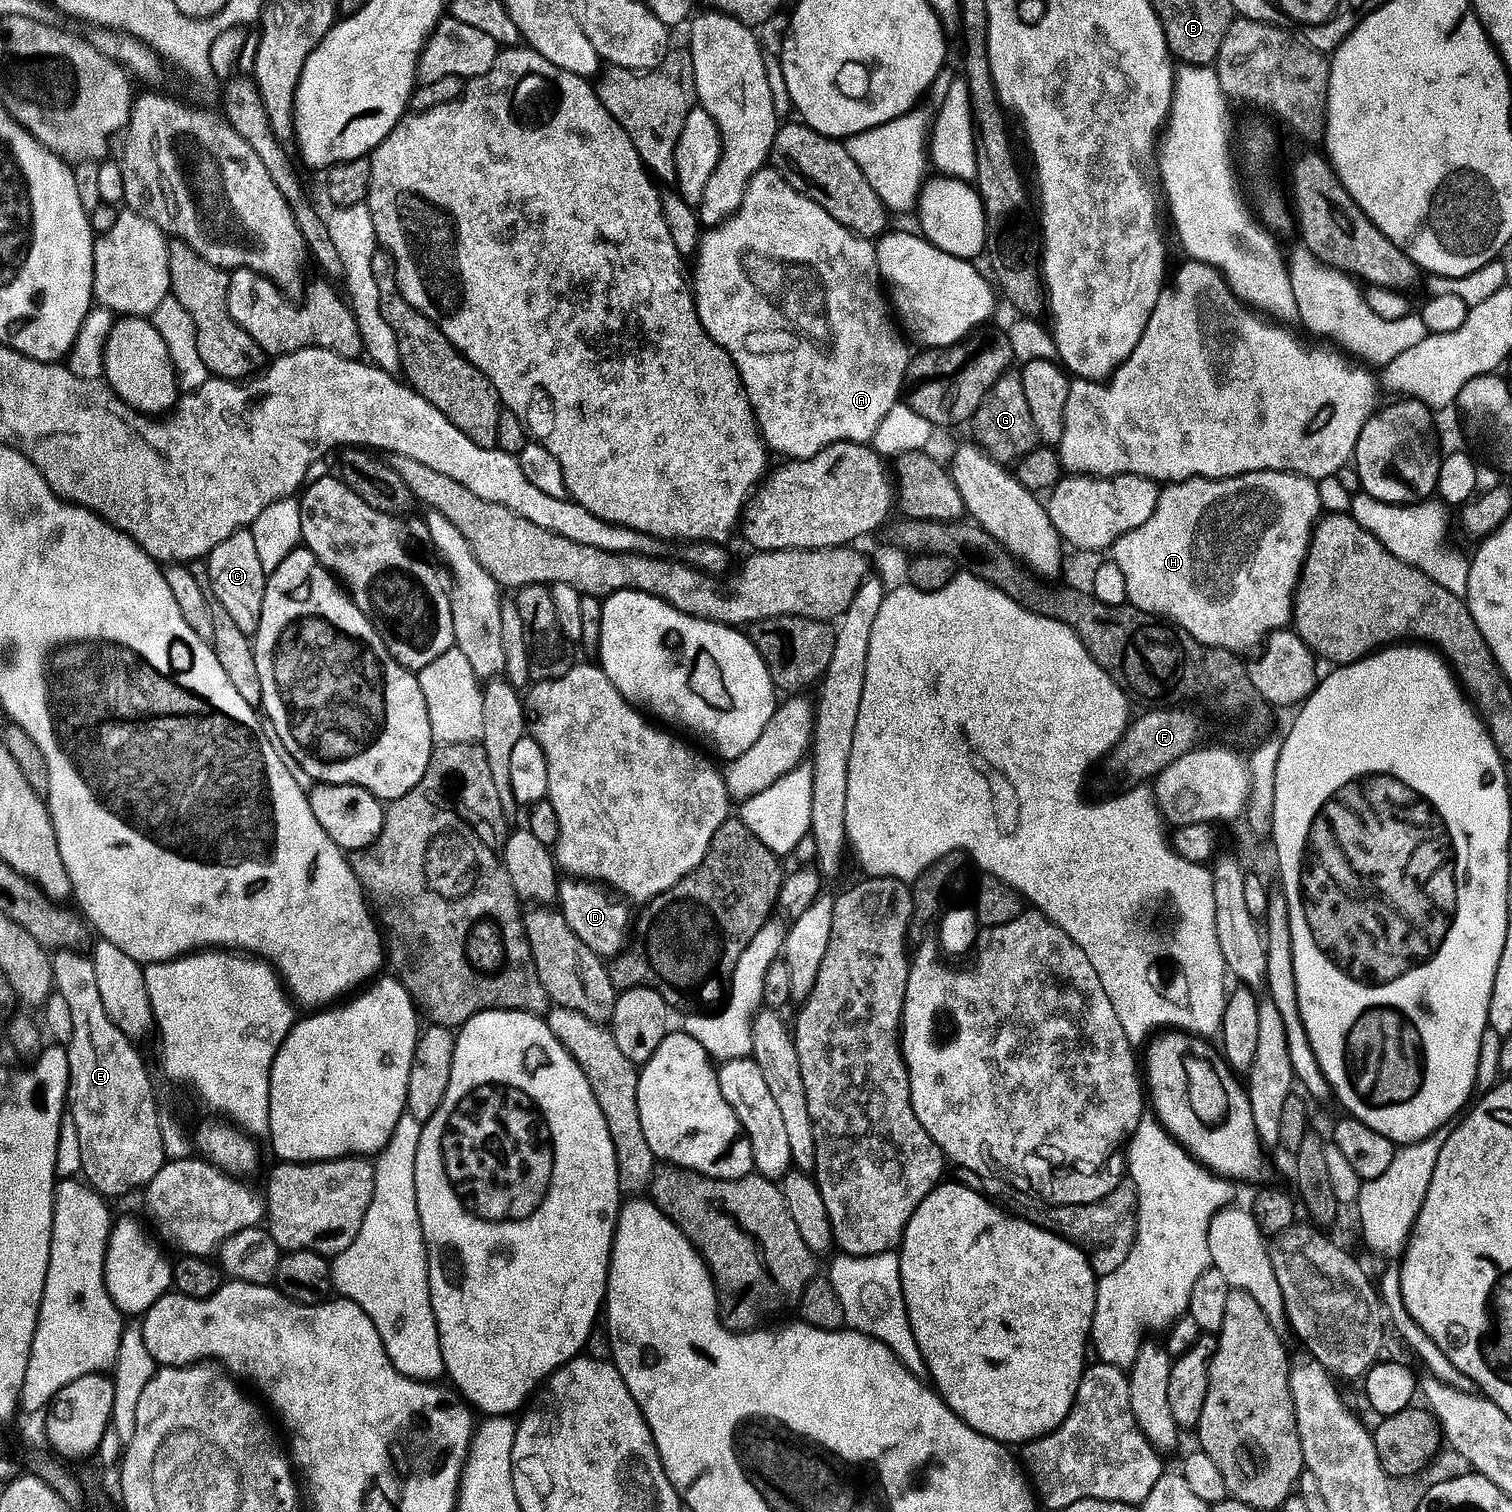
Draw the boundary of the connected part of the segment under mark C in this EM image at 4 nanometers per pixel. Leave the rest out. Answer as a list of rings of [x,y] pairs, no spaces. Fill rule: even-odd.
[[[241,530],[230,534],[226,542],[215,548],[206,560],[208,566],[208,588],[221,608],[230,614],[242,633],[250,638],[255,637],[261,622],[262,606],[265,604],[265,586],[268,575],[262,568],[262,563],[254,542],[254,534],[250,530]]]

